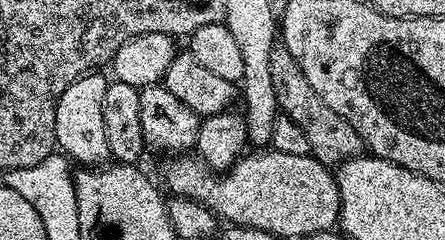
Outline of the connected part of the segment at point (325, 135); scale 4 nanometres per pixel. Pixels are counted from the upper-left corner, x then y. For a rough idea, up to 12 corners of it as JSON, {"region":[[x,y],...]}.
{"region":[[288,50],[272,51],[279,113],[308,153],[336,168],[365,153],[358,132],[310,88]]}

